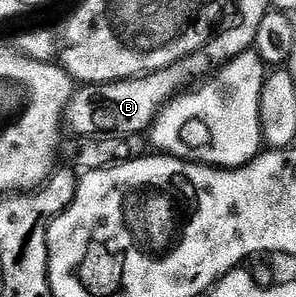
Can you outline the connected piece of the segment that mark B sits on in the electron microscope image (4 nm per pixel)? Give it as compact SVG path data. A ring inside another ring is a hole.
M178 62L161 72L151 72L135 80L117 80L114 84L87 84L70 95L69 106L63 117L64 127L73 131L74 137L108 134L113 138L130 138L140 132L148 133L158 112L177 93L185 80L184 63Z

